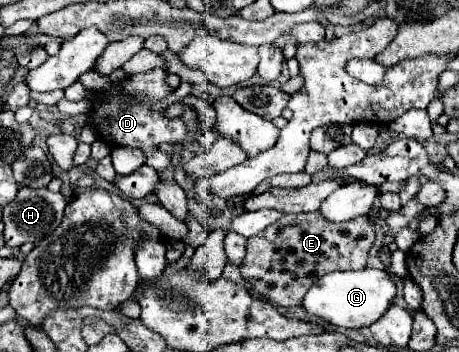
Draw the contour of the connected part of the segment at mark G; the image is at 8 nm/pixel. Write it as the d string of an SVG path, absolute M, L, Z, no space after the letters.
M365 268L359 272L331 272L321 276L307 290L307 294L301 300L301 308L307 314L317 316L333 326L363 328L363 326L371 326L373 322L379 320L379 316L385 314L385 310L393 304L395 294L397 290L387 270Z

